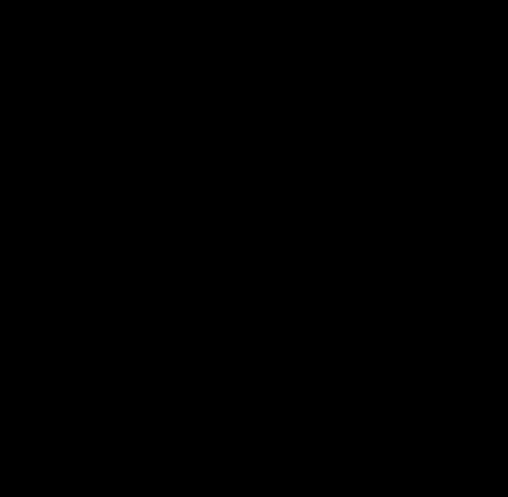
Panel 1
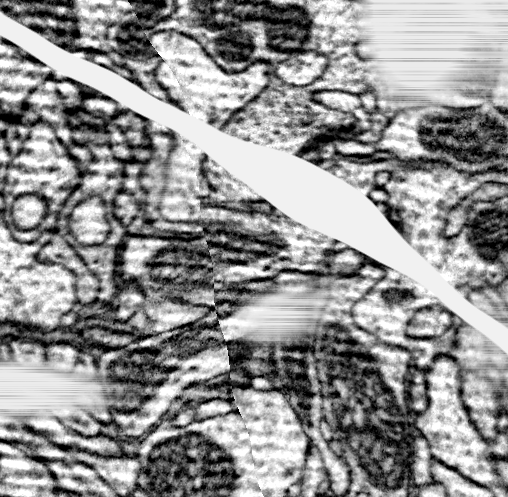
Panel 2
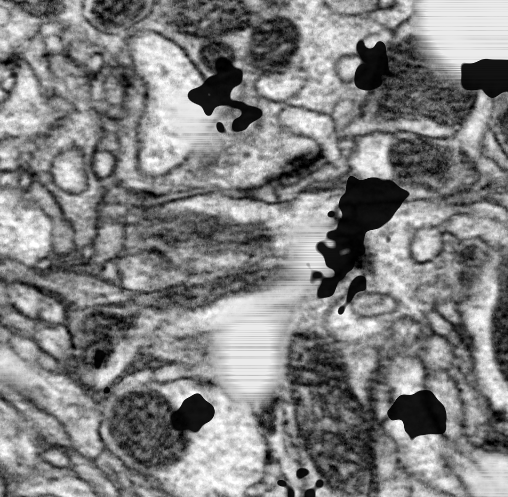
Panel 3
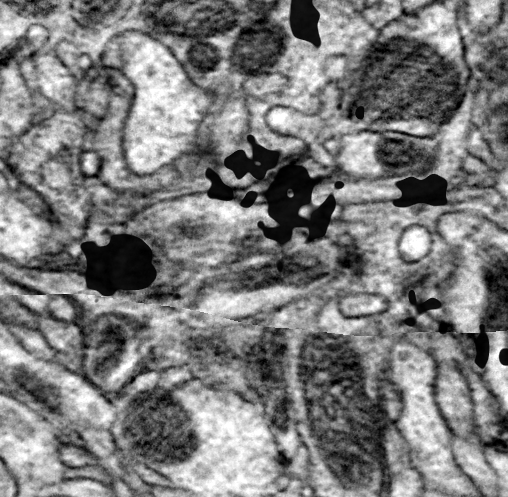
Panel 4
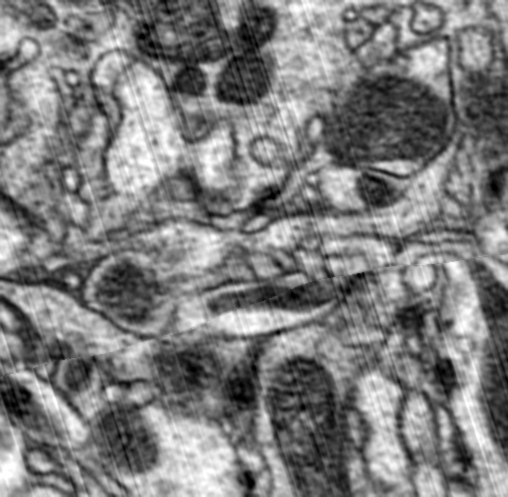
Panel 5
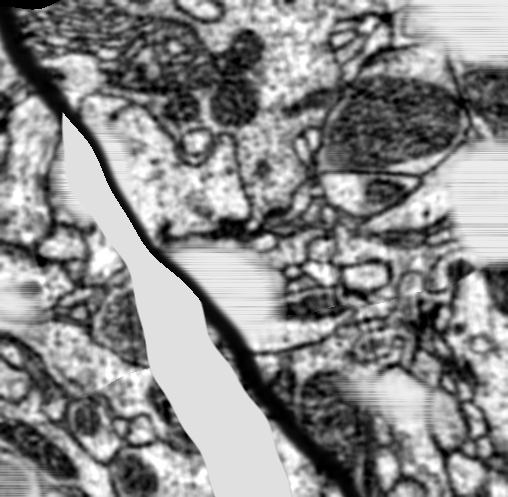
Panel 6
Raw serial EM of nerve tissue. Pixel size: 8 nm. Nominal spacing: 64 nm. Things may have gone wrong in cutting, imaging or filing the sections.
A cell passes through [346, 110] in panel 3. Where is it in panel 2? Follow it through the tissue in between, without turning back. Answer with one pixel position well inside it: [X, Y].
[369, 98]

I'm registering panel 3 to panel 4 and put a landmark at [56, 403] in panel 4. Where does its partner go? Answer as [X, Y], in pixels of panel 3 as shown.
[44, 403]

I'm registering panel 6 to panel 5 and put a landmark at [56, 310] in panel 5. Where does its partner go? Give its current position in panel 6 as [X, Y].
[67, 347]

